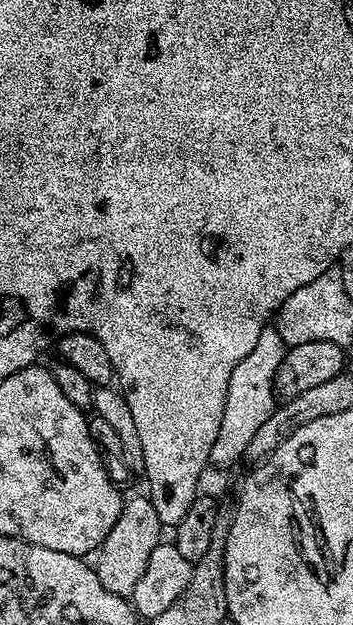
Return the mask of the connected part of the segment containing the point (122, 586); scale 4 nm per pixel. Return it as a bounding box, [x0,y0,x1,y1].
[95,496,163,596]

